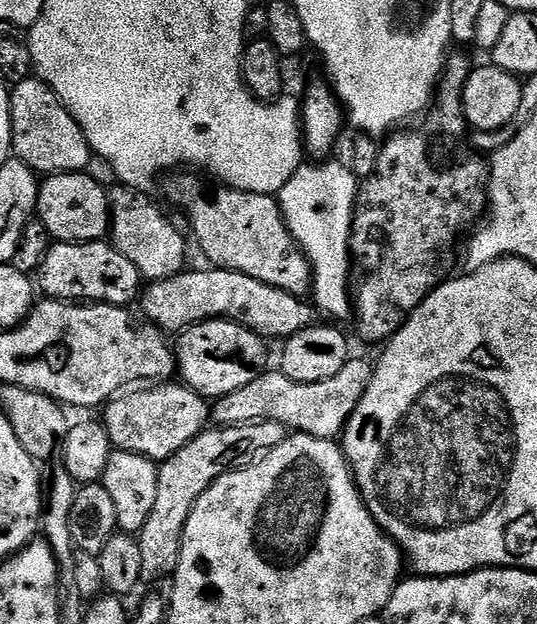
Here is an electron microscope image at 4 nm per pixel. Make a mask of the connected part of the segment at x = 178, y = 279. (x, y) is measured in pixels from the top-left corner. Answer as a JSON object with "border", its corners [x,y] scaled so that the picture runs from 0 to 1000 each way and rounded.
{"border":[[[350,429],[322,446],[270,457],[257,479],[257,490],[268,495],[266,508],[307,532],[341,532],[372,516],[423,511],[477,530],[499,545],[534,545],[590,514],[583,486],[557,471],[488,455],[473,449],[473,442],[458,442],[451,436],[415,429],[385,431]]]}

